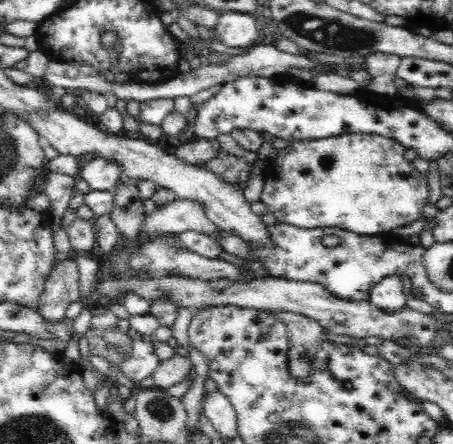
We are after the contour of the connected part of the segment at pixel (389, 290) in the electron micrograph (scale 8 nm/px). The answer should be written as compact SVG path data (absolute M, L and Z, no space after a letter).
M396 276L383 277L370 288L368 299L381 311L387 313L402 311L406 307L402 280Z

